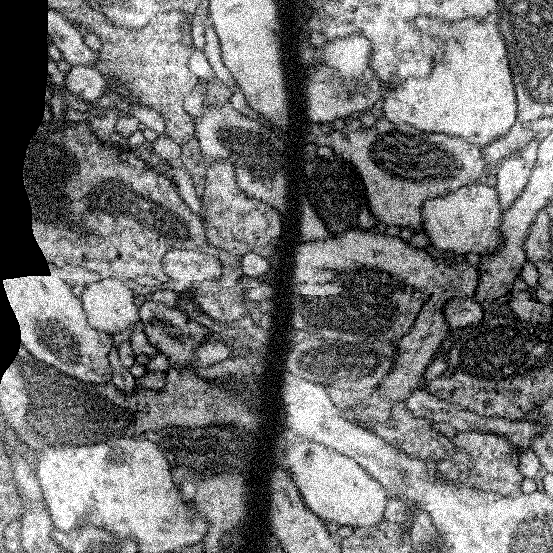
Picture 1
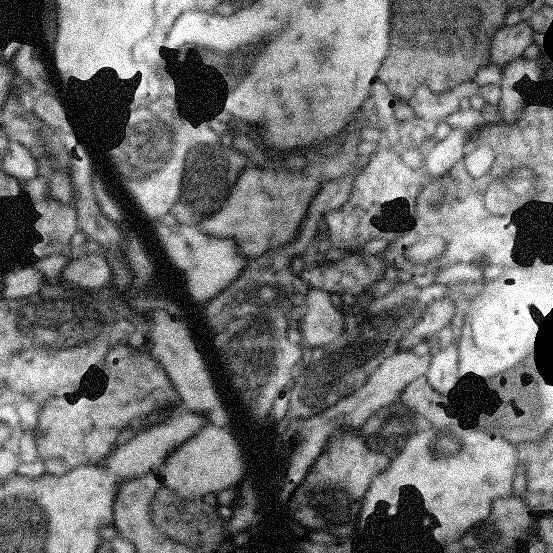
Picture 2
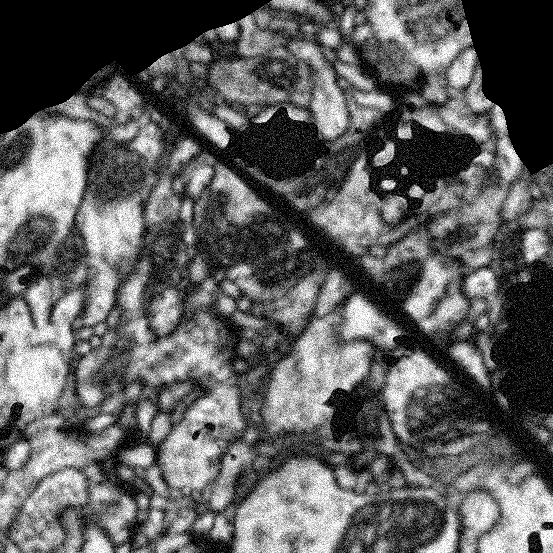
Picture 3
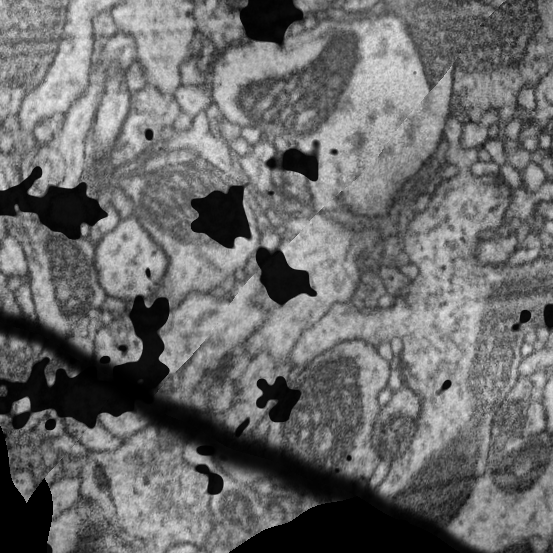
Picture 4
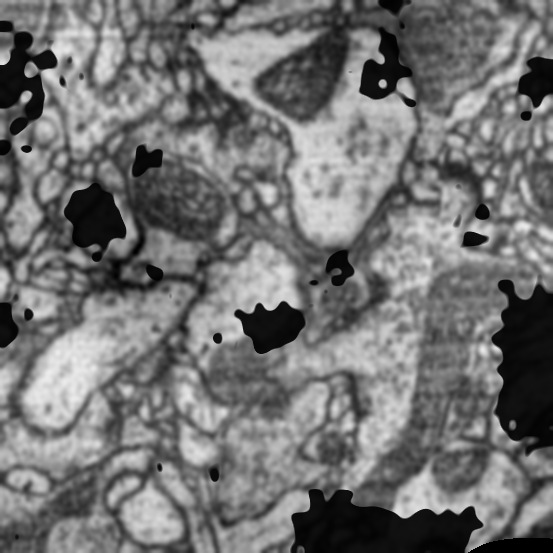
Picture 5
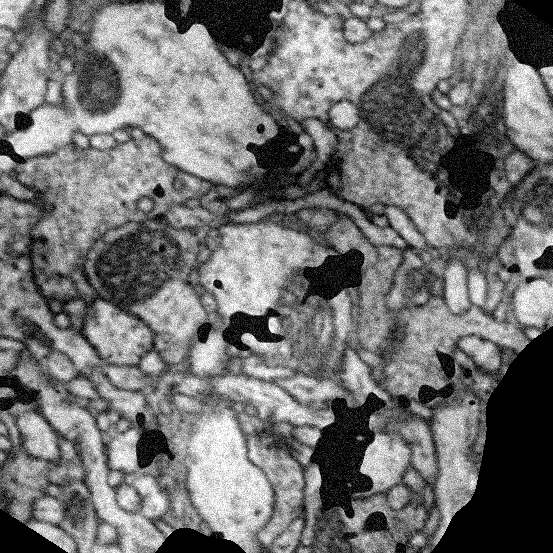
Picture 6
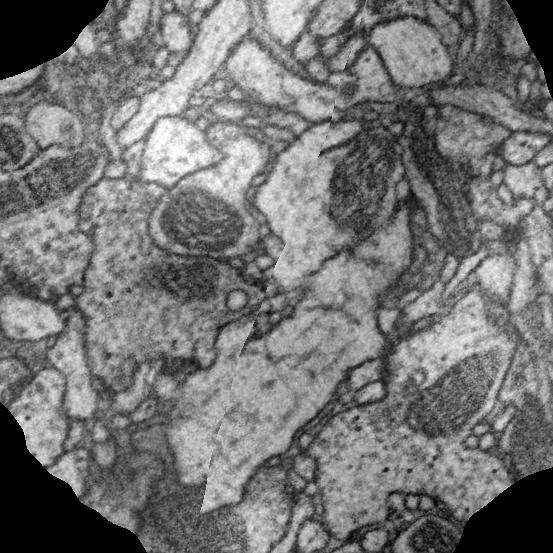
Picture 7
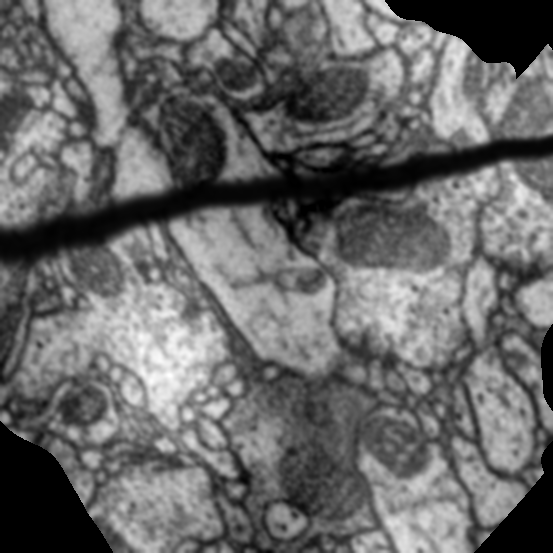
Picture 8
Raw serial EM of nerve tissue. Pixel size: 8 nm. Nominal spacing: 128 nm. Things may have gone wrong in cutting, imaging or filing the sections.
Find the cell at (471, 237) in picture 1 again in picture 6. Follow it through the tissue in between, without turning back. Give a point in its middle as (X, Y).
(119, 336)

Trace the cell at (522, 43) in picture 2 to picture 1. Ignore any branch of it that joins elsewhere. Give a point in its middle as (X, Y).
(60, 32)

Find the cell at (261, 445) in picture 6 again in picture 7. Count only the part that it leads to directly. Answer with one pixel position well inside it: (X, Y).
(339, 10)

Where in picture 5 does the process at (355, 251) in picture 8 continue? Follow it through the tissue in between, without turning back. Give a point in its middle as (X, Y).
(210, 136)

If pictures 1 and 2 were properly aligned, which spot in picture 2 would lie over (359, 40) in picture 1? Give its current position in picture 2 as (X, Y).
(187, 26)

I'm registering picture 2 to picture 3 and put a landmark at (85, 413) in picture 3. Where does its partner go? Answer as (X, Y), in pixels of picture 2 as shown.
(472, 269)

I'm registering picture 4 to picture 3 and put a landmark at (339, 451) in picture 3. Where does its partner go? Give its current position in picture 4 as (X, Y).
(304, 199)

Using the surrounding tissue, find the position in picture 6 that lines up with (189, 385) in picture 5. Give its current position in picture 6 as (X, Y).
(292, 351)

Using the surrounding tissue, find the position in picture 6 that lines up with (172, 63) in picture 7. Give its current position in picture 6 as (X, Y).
(116, 427)

